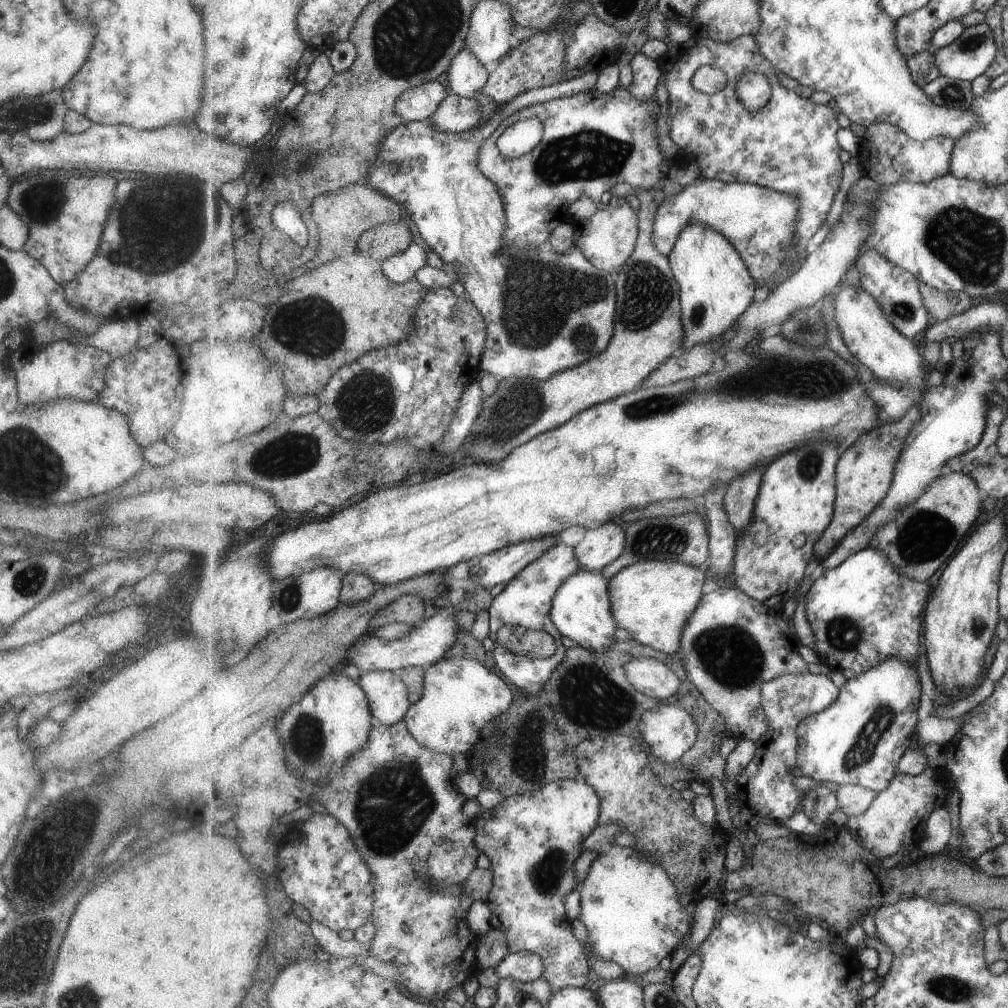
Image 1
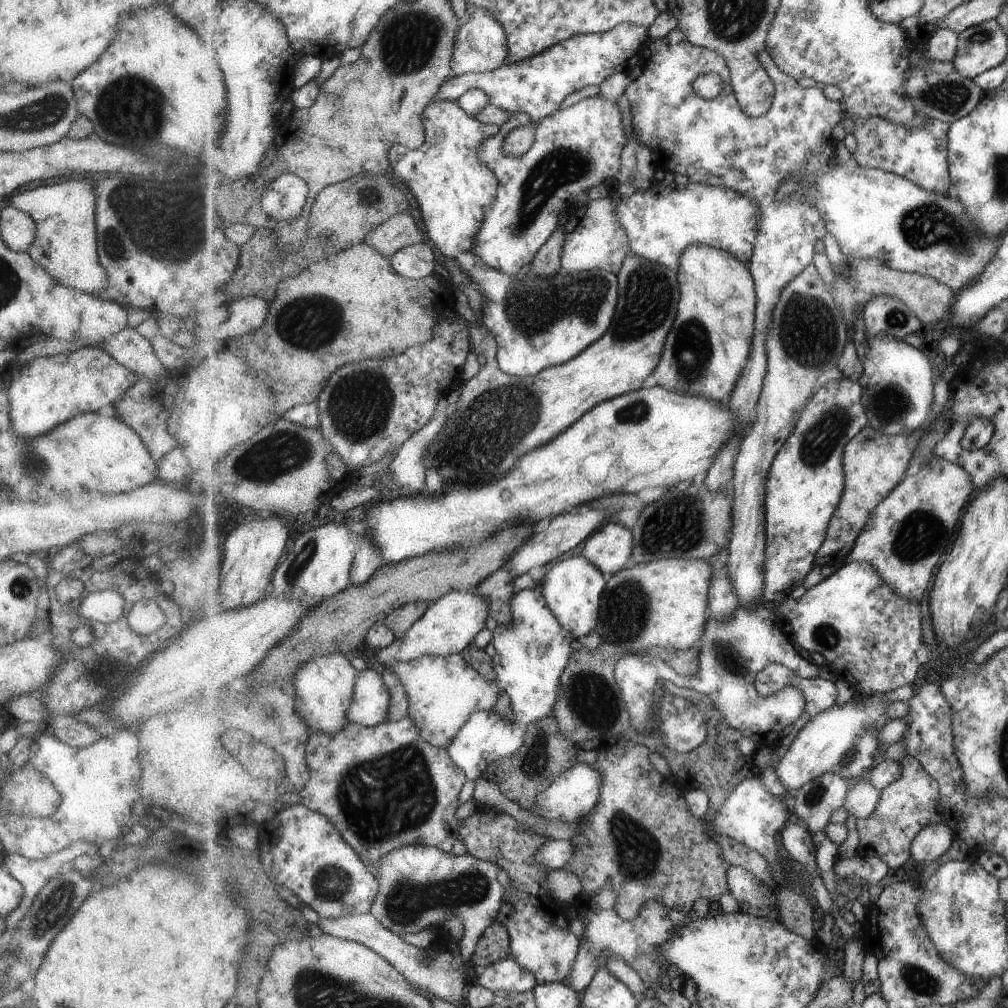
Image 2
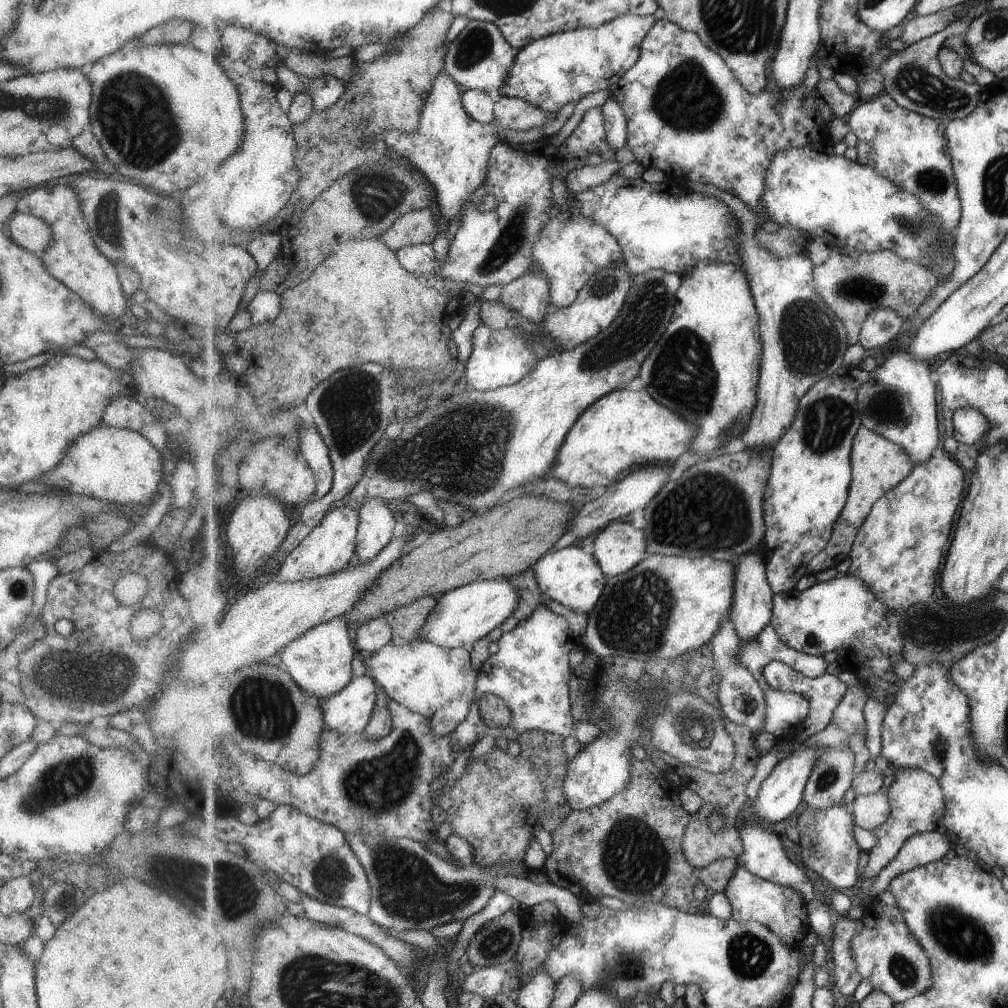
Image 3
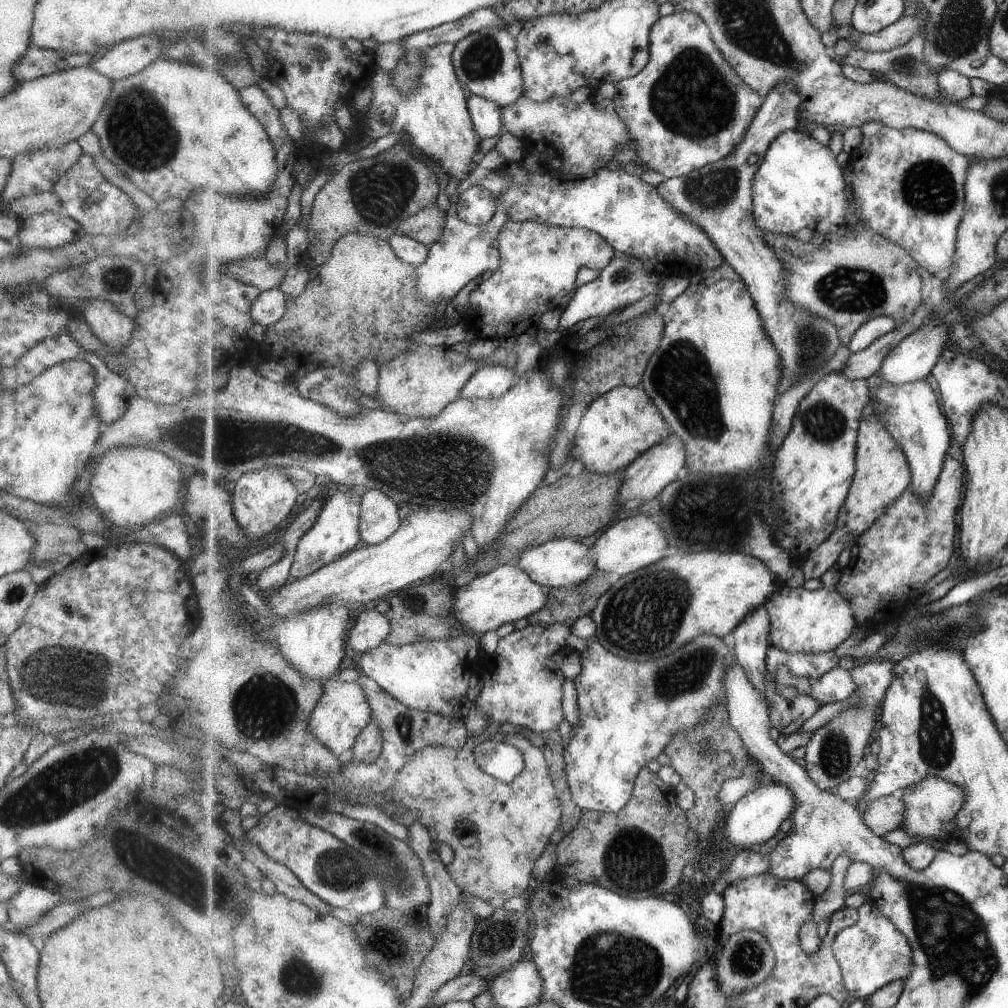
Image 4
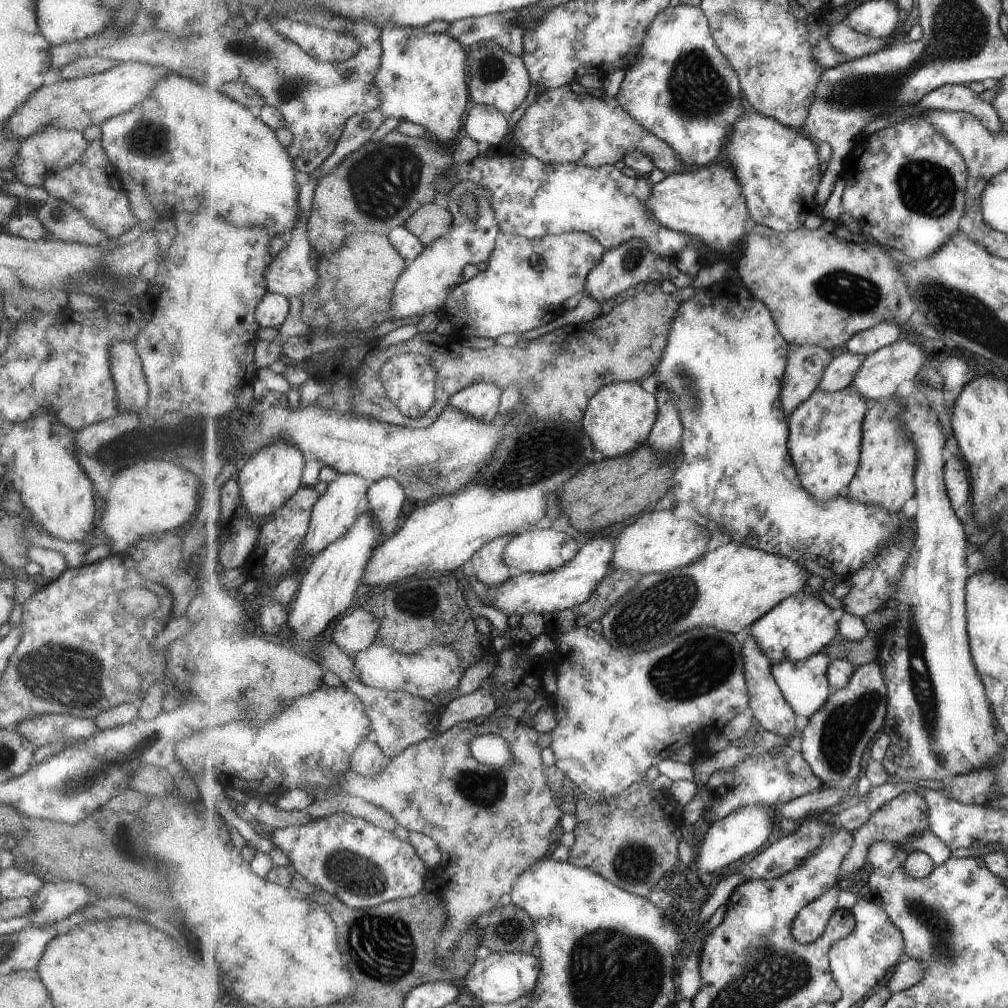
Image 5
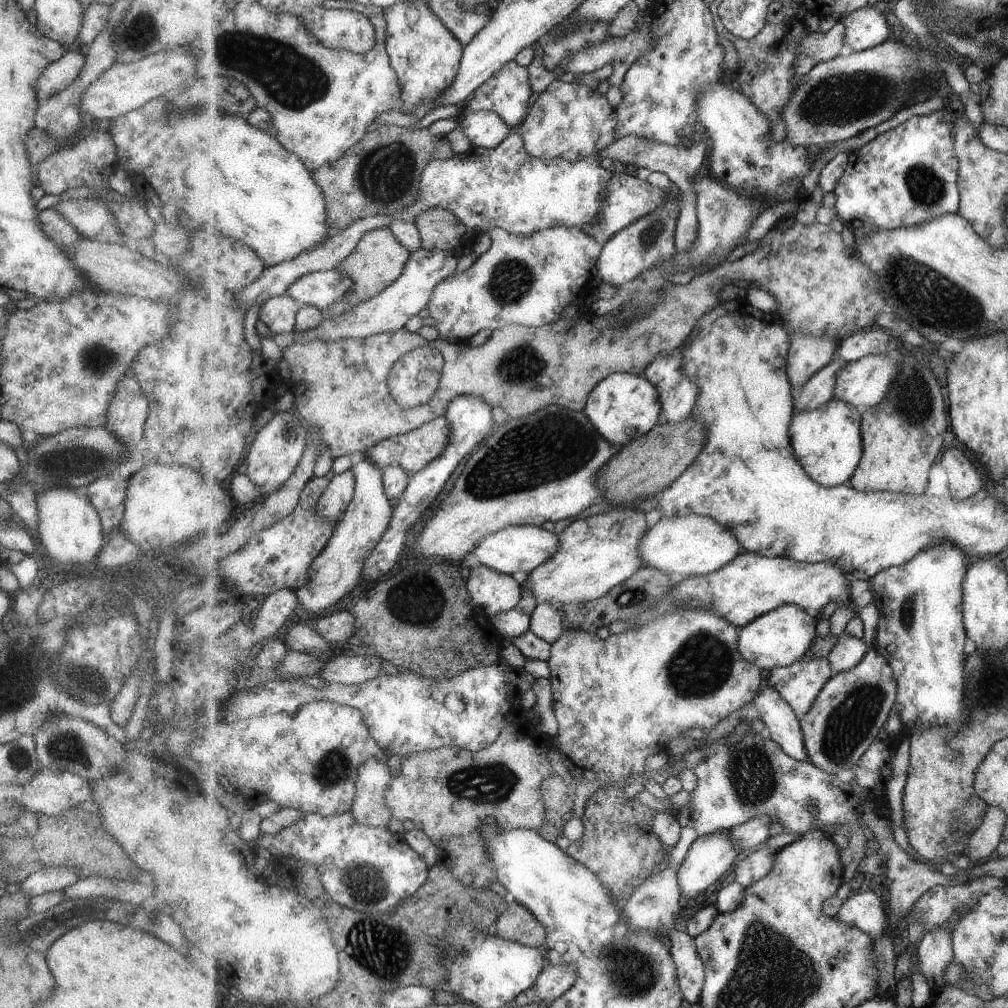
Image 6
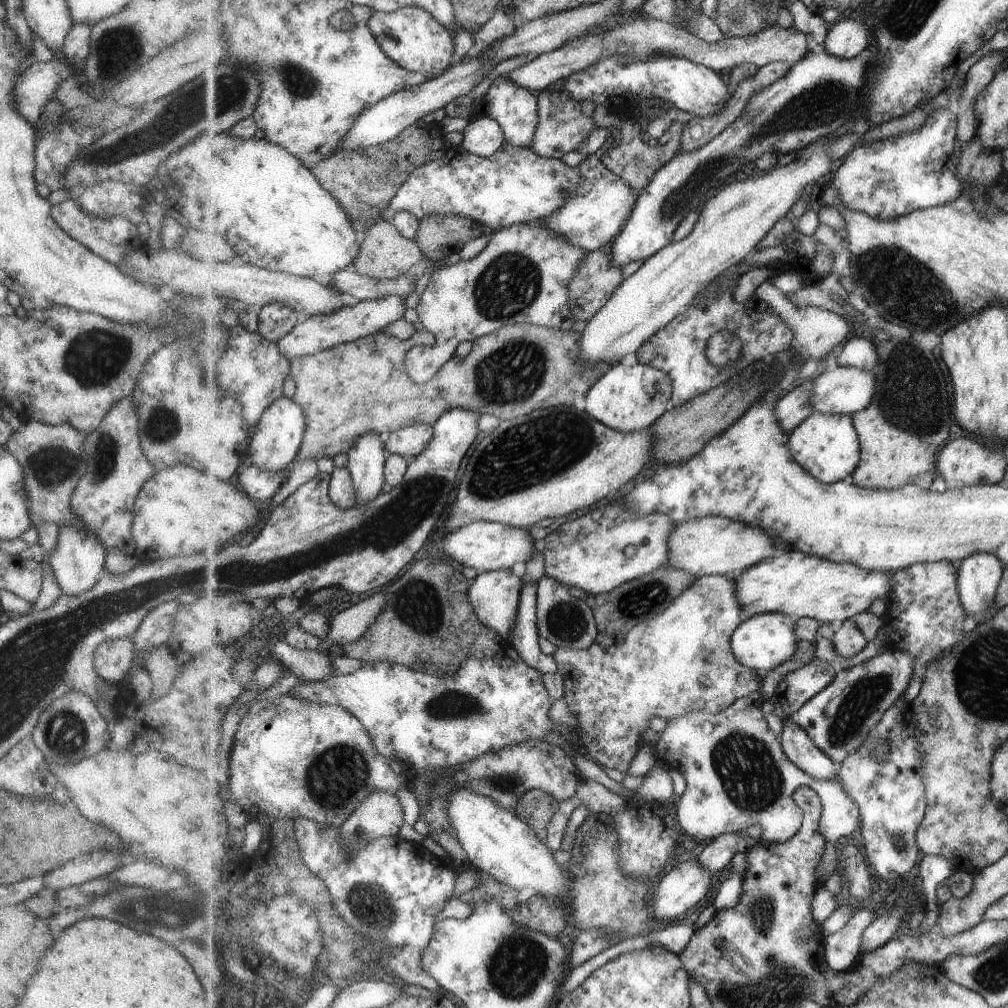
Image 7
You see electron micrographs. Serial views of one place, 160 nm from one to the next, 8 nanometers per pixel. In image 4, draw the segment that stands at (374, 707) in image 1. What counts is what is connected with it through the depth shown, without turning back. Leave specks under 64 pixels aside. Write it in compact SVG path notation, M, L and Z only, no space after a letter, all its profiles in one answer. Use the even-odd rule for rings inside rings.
M335 678L324 684L324 693L312 714L310 729L322 743L344 759L350 755L358 736L369 726L373 718L374 712L364 686L359 681L346 682Z

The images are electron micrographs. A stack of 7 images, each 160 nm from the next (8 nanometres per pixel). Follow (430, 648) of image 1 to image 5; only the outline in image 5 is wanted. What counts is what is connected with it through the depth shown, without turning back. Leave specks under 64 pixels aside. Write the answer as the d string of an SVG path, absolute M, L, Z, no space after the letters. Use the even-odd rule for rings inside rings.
M599 536L599 538L590 539L579 549L578 555L570 560L562 569L553 573L513 573L507 582L498 587L488 586L488 598L490 604L511 614L519 616L539 613L540 615L552 615L573 608L578 604L585 602L597 590L597 586L607 576L612 568L612 558L615 552L615 538Z

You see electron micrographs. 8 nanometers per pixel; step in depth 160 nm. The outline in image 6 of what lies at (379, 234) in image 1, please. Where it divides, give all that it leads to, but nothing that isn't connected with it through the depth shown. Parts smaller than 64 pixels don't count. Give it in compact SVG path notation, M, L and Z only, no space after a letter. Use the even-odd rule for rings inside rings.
M434 208L418 214L414 220L427 250L451 251L460 256L465 254L461 240L467 234L466 224L454 212Z

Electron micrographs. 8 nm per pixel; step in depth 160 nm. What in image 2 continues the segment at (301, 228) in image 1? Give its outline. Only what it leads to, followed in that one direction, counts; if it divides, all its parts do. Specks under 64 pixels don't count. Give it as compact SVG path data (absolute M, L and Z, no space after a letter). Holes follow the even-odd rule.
M283 172L263 190L261 208L267 216L288 224L303 211L309 196L310 186L301 176Z

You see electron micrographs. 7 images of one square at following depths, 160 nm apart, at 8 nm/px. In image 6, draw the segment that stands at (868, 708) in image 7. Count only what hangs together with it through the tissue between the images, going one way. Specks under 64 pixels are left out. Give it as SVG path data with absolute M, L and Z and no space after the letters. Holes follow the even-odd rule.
M873 646L849 672L835 674L823 687L813 708L800 718L808 761L829 774L853 770L878 739L898 695L898 682L886 656Z

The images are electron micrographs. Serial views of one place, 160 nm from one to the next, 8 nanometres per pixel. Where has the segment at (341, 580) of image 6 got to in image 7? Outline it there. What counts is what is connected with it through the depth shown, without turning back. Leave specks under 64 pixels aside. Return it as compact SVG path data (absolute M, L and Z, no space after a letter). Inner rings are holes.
M379 433L362 436L347 453L347 467L356 488L356 506L370 503L387 489L386 462L390 455Z

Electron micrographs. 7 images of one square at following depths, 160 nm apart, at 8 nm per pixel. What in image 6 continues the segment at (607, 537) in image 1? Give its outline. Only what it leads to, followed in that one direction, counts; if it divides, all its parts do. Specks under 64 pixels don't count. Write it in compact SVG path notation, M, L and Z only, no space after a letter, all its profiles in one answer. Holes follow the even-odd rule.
M701 515L653 516L651 528L641 539L638 549L643 565L681 579L715 572L745 551L730 530L714 518Z

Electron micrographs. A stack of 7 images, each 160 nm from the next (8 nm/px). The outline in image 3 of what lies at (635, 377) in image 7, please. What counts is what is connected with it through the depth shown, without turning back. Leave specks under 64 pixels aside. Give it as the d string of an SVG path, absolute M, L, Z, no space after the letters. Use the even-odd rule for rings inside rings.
M619 389L594 402L579 417L563 443L558 457L550 464L547 477L564 482L570 487L603 486L607 490L612 484L645 467L667 469L677 466L685 452L692 452L691 441L694 440L697 428L698 426L688 423L678 412L655 400L647 389Z

